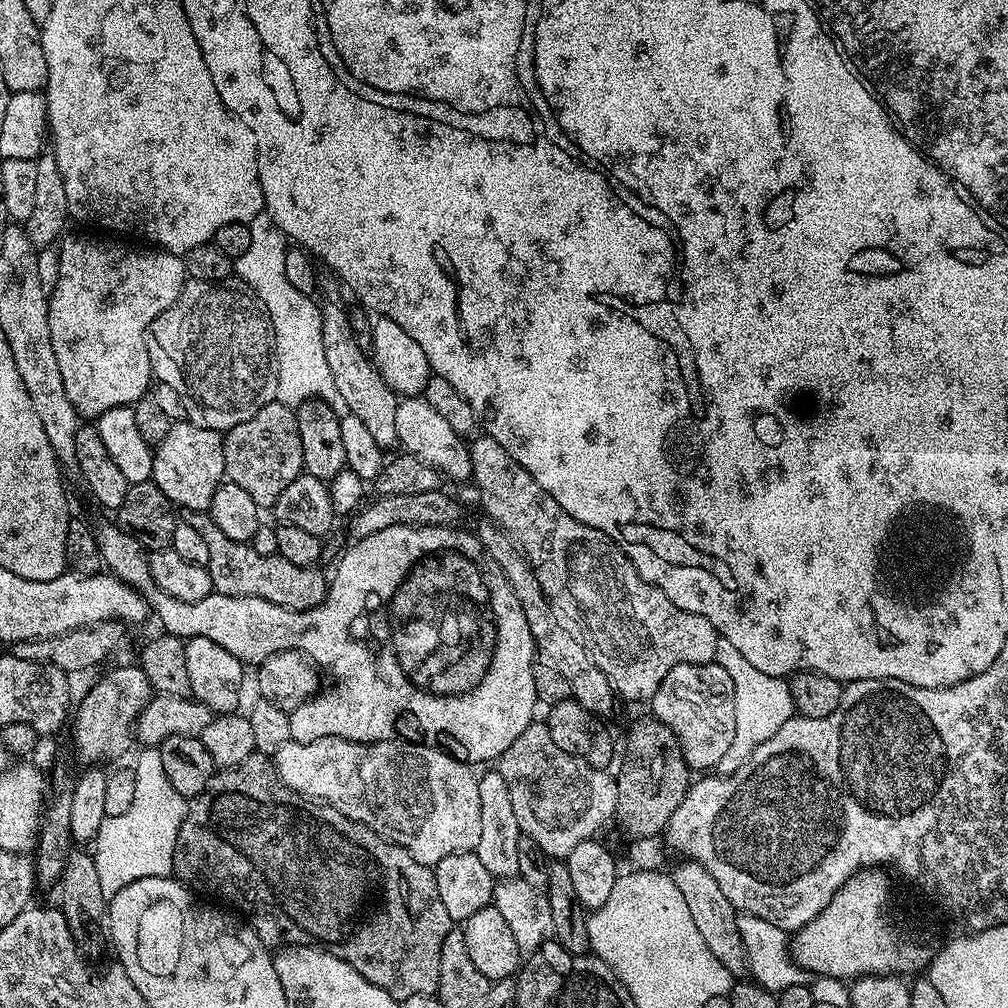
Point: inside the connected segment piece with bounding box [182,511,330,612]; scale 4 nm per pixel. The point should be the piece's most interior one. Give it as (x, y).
(236, 569)

